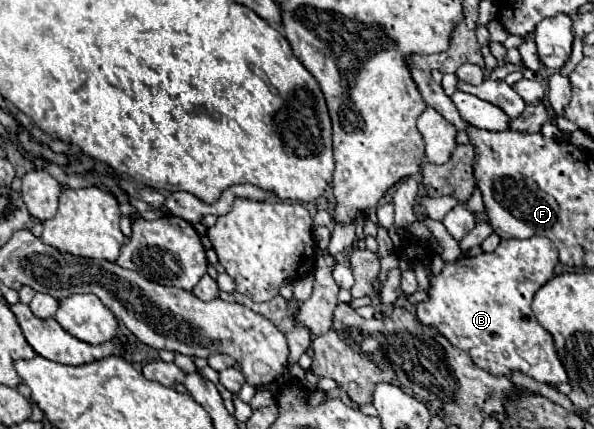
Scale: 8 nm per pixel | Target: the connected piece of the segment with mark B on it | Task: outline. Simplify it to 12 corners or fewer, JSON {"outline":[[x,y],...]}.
{"outline":[[549,238],[429,274],[417,318],[479,368],[567,382],[533,316]]}

